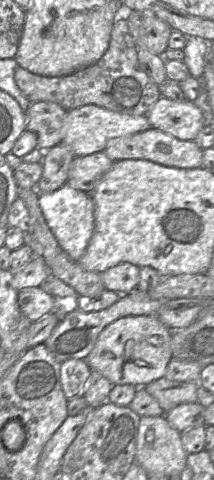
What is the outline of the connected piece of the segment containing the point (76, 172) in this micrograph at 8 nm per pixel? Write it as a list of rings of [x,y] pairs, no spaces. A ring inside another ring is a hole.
[[[103,151],[76,156],[69,167],[67,184],[90,193],[111,168],[113,162]]]

